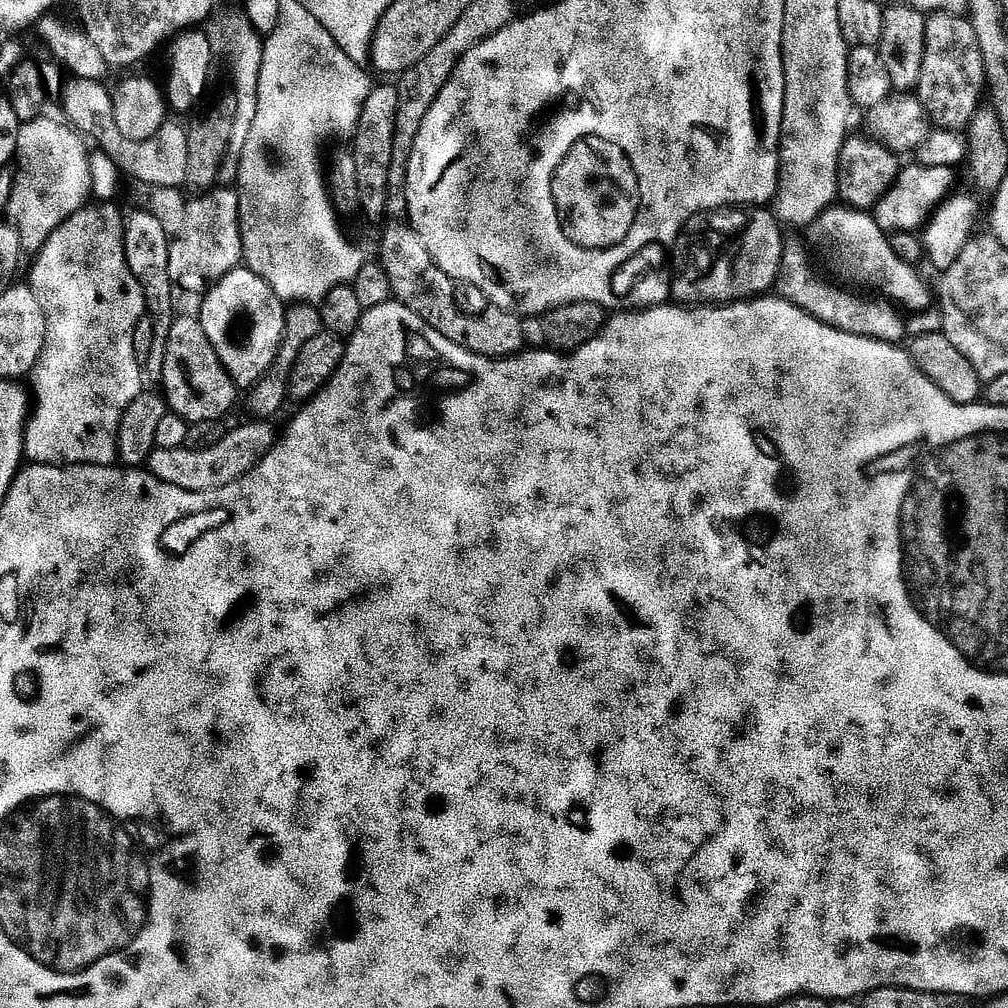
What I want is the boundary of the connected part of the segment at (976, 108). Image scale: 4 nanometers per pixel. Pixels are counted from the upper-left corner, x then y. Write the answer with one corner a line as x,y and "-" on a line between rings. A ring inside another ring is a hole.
963,15
953,17
954,30
949,41
950,51
948,61
950,66
945,72
936,72
927,82
928,89
922,95
922,103
927,115
932,116
941,128
953,130
967,129
974,114
981,111
980,95
986,92
986,73
984,71
984,58
977,45
977,36
971,19

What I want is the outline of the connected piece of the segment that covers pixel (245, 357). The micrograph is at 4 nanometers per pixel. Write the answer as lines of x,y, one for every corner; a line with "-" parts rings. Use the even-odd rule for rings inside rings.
246,267
225,271
216,280
217,284
207,289
204,313
199,313
198,319
225,369
237,381
255,382
267,374
276,360
288,328
288,312
285,301
273,290
271,283

